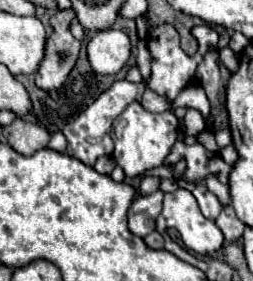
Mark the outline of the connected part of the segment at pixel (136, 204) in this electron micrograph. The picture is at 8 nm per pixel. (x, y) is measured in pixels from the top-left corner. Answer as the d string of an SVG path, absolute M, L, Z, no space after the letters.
M154 192L150 196L134 198L130 210L128 210L128 228L132 234L144 238L146 234L154 232L156 218L162 212L162 196L164 192Z

